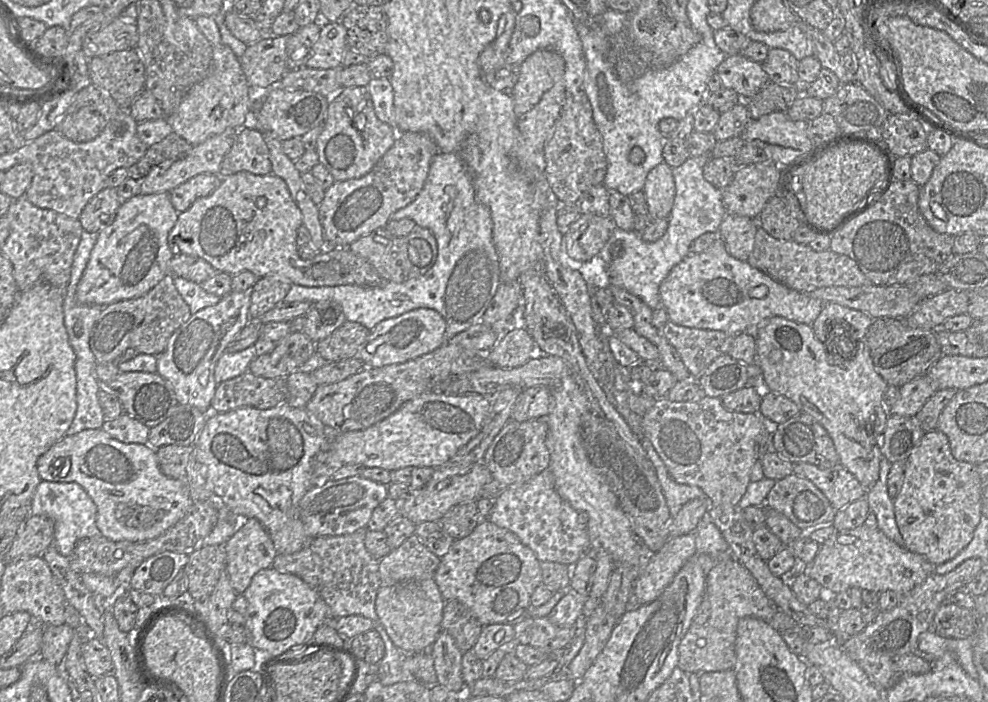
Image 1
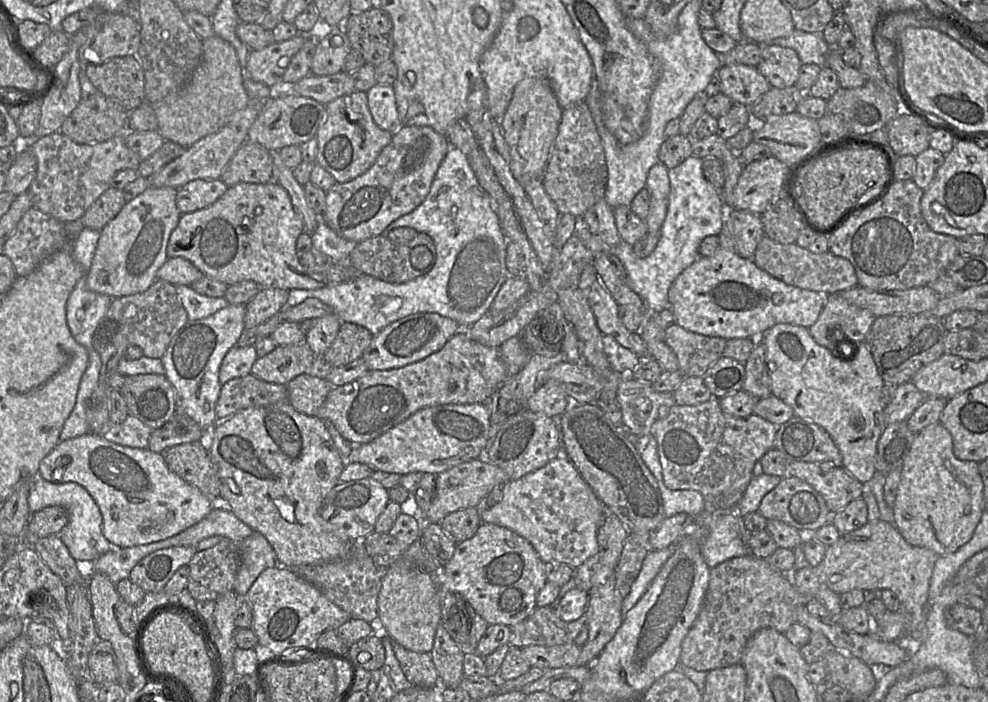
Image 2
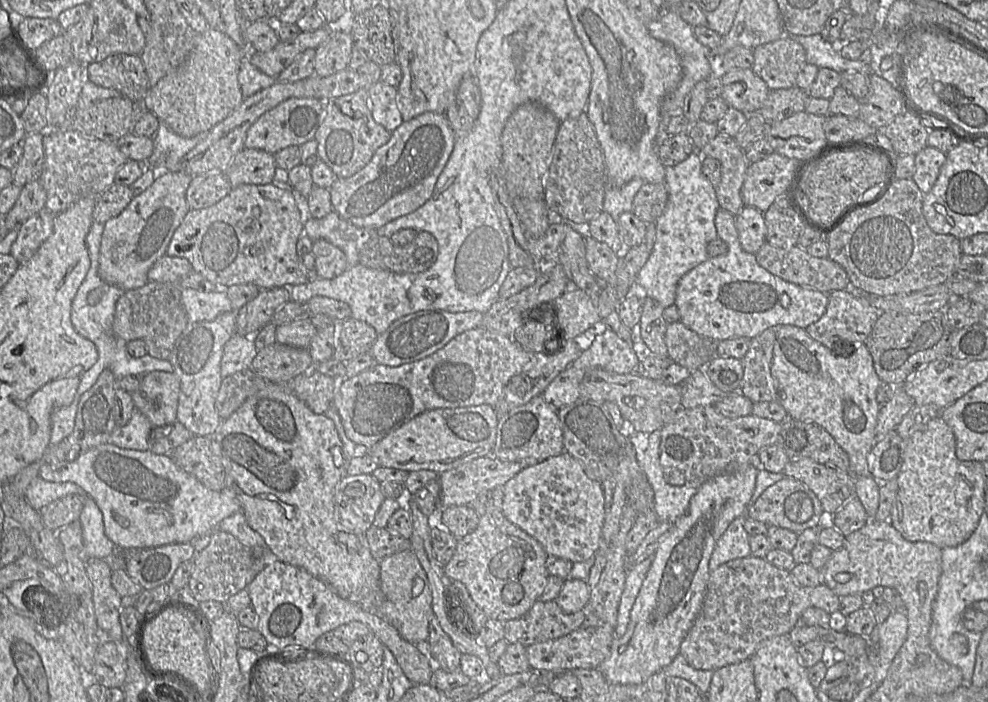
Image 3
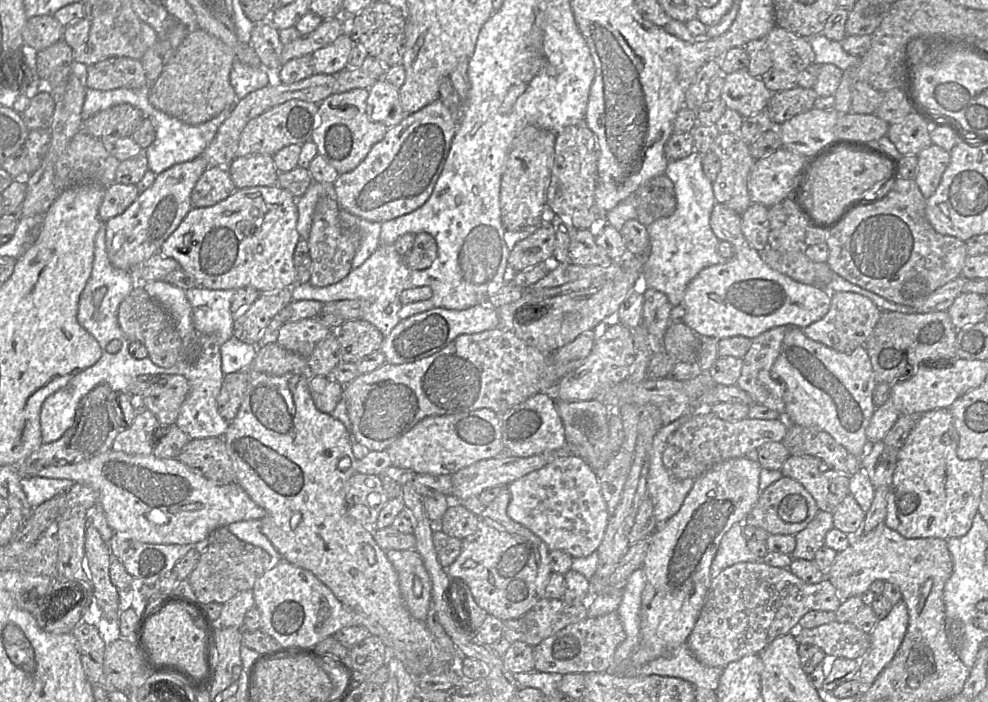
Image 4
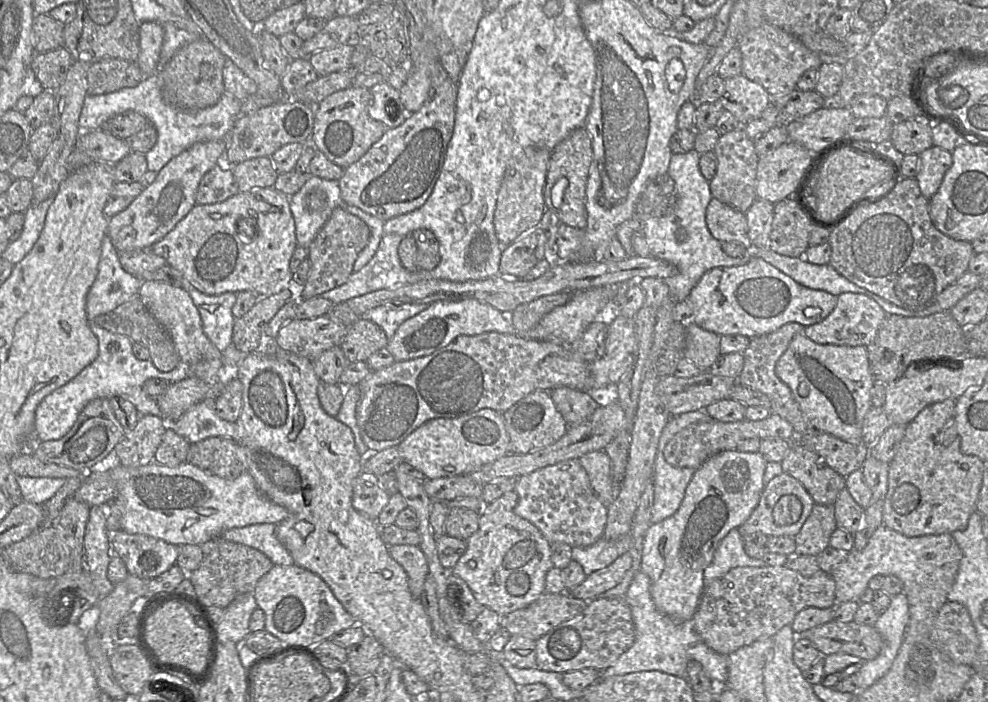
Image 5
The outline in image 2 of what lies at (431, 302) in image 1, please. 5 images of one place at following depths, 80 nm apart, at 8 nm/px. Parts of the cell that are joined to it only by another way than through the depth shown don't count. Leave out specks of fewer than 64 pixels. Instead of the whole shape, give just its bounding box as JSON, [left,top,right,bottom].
[287,147,509,336]

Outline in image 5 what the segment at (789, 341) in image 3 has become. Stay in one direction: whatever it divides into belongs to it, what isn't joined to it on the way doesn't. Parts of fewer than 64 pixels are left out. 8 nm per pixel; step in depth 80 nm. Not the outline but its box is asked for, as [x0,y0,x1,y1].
[775,332,874,444]

